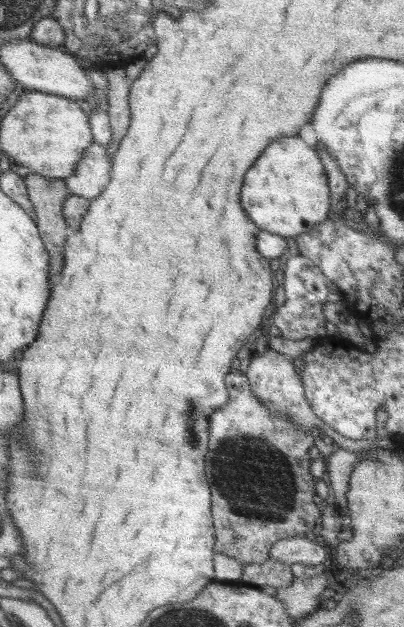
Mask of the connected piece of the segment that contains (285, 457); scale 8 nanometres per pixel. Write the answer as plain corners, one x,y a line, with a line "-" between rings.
234,370
225,377
228,403
214,410
210,421
210,451
206,459
206,481
212,489
212,517
234,535
216,535
216,553
239,559
243,564
264,563
274,545
292,537
304,537
316,525
318,509
314,505
314,481
310,477
310,458
306,455
312,445
312,431
302,430
287,415
275,415
252,392
244,372

